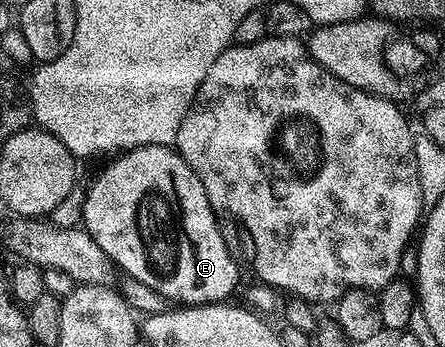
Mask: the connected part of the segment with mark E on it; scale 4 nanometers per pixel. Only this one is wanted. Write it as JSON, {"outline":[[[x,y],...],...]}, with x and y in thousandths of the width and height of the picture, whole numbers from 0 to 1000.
{"outline":[[[333,418],[330,424],[297,424],[281,441],[267,444],[220,507],[211,516],[211,530],[193,550],[193,576],[184,594],[184,643],[189,663],[209,683],[216,706],[238,732],[240,746],[258,772],[276,769],[272,778],[285,793],[294,793],[306,810],[321,813],[333,830],[366,853],[375,867],[389,867],[400,879],[434,879],[465,873],[497,873],[515,865],[517,847],[526,839],[526,824],[535,816],[535,778],[539,761],[517,723],[508,715],[508,689],[499,680],[499,666],[490,657],[492,622],[481,605],[481,594],[467,579],[467,556],[458,556],[458,533],[440,499],[413,464],[413,452],[402,447],[389,421],[362,424],[360,418]]]}

